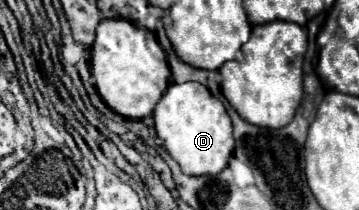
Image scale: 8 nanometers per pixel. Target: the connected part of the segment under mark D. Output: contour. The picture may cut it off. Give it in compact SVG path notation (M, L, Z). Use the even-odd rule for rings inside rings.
M198 82L170 84L160 98L156 110L152 113L154 128L162 147L180 164L182 172L188 172L190 176L212 176L226 168L228 158L234 150L234 136L230 116L220 114L226 114L224 104Z

